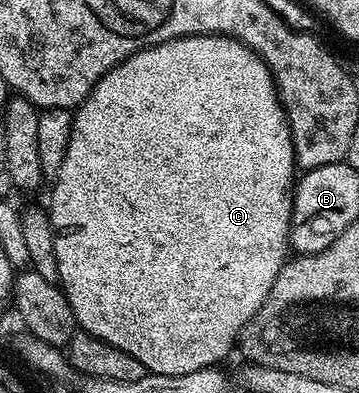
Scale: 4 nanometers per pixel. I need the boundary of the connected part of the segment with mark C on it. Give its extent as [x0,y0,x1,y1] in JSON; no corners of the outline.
[49,34,296,376]

